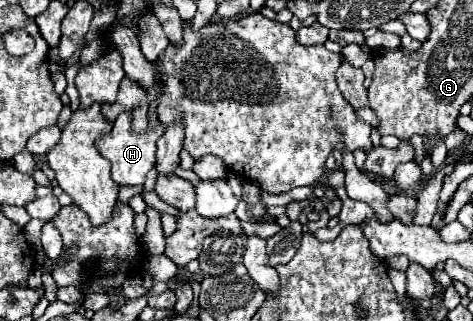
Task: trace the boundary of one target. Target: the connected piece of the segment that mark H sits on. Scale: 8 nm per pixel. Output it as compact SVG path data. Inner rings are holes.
M132 112L120 114L114 122L114 128L110 134L102 136L96 140L96 148L100 154L104 154L104 158L108 158L112 162L112 178L118 184L144 184L144 178L148 174L150 168L154 168L154 150L156 150L156 140L164 134L164 124L158 124L156 128L146 128L144 132L136 134L132 128Z

